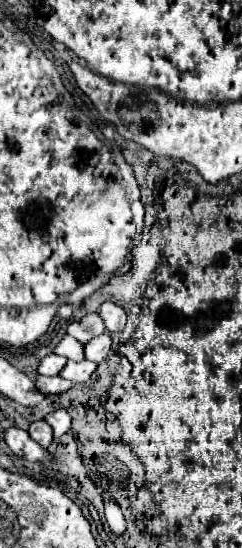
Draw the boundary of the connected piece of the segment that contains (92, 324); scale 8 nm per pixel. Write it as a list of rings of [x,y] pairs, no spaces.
[[[90,312],[90,314],[86,314],[84,318],[92,318],[92,320],[90,320],[90,322],[82,322],[82,320],[72,322],[72,324],[68,326],[68,334],[86,344],[86,342],[92,340],[94,336],[102,334],[102,332],[106,330],[106,326],[104,326],[104,320],[100,318],[98,312]]]

